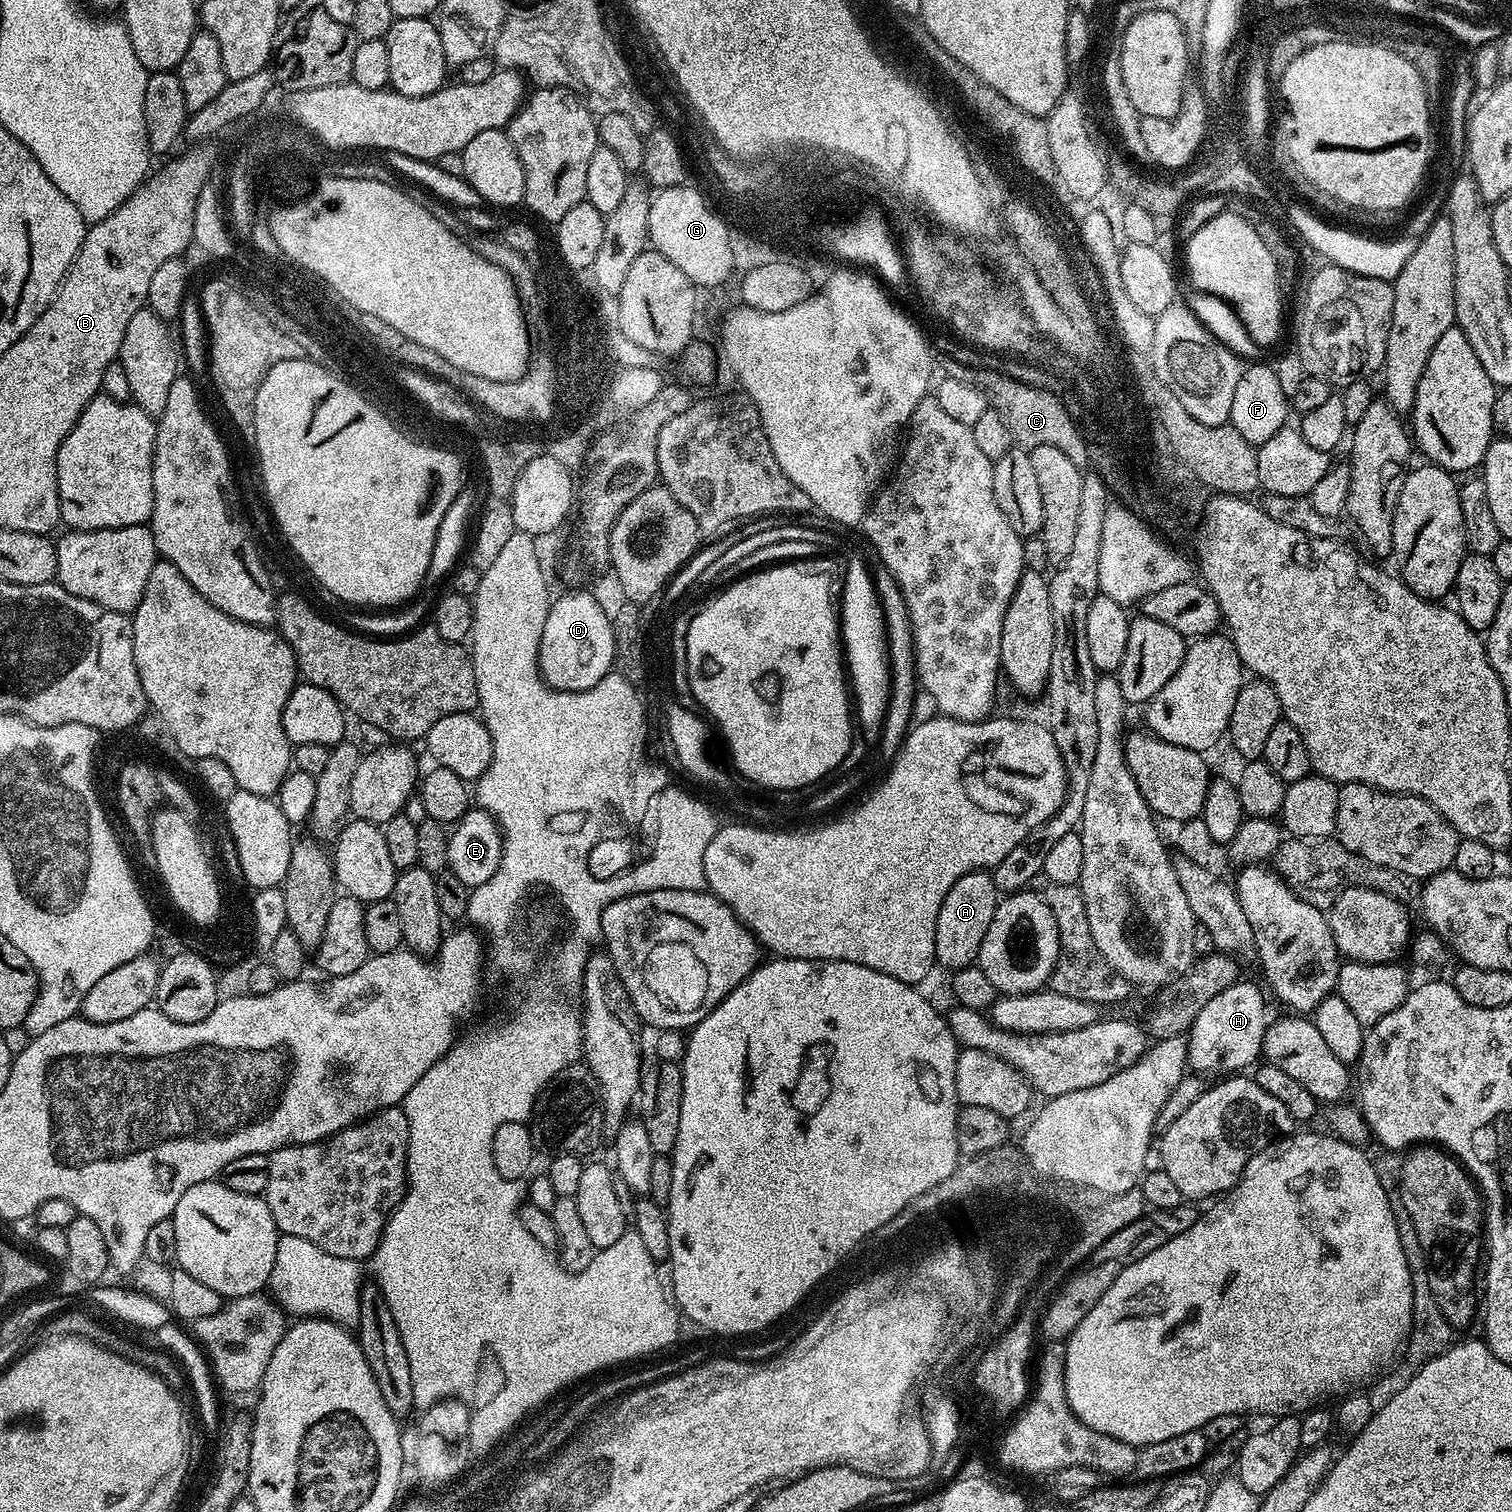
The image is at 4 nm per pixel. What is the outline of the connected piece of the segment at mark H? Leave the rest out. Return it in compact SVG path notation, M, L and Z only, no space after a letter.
M1239 980L1216 994L1195 1016L1186 1039L1188 1065L1198 1074L1224 1076L1244 1070L1263 1051L1264 1034L1268 1025L1266 1000L1259 986Z

